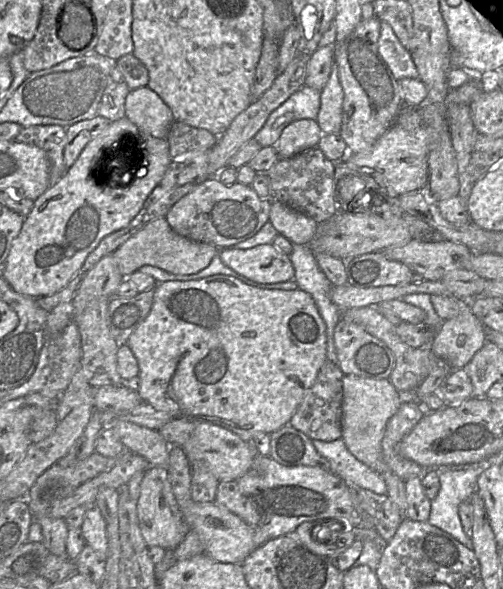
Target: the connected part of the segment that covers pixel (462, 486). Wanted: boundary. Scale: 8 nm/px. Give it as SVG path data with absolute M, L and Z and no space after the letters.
M473 463L470 467L451 470L439 474L440 489L431 500L428 522L447 532L461 544L472 550L469 534L463 530L458 514L458 507L469 500L477 491L477 479L485 469L485 463Z

